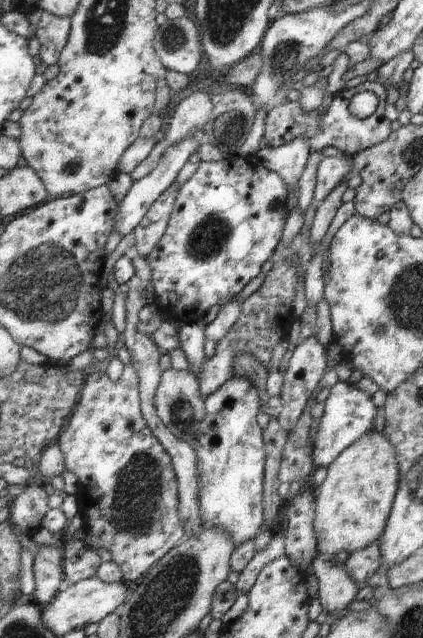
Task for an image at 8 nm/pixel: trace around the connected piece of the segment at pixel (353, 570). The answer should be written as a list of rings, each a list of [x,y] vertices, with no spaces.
[[[374,542],[374,546],[368,546],[364,550],[356,550],[348,562],[344,564],[346,572],[352,576],[352,580],[360,586],[366,588],[366,580],[382,568],[382,550],[380,542]]]

